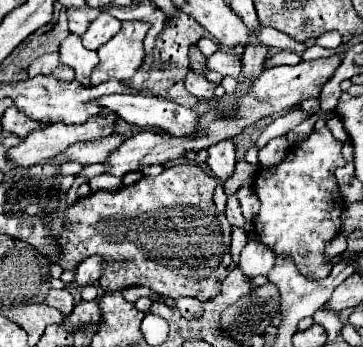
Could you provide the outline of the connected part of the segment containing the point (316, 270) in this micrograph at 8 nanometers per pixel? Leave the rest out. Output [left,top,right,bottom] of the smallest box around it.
[253,128,343,280]

